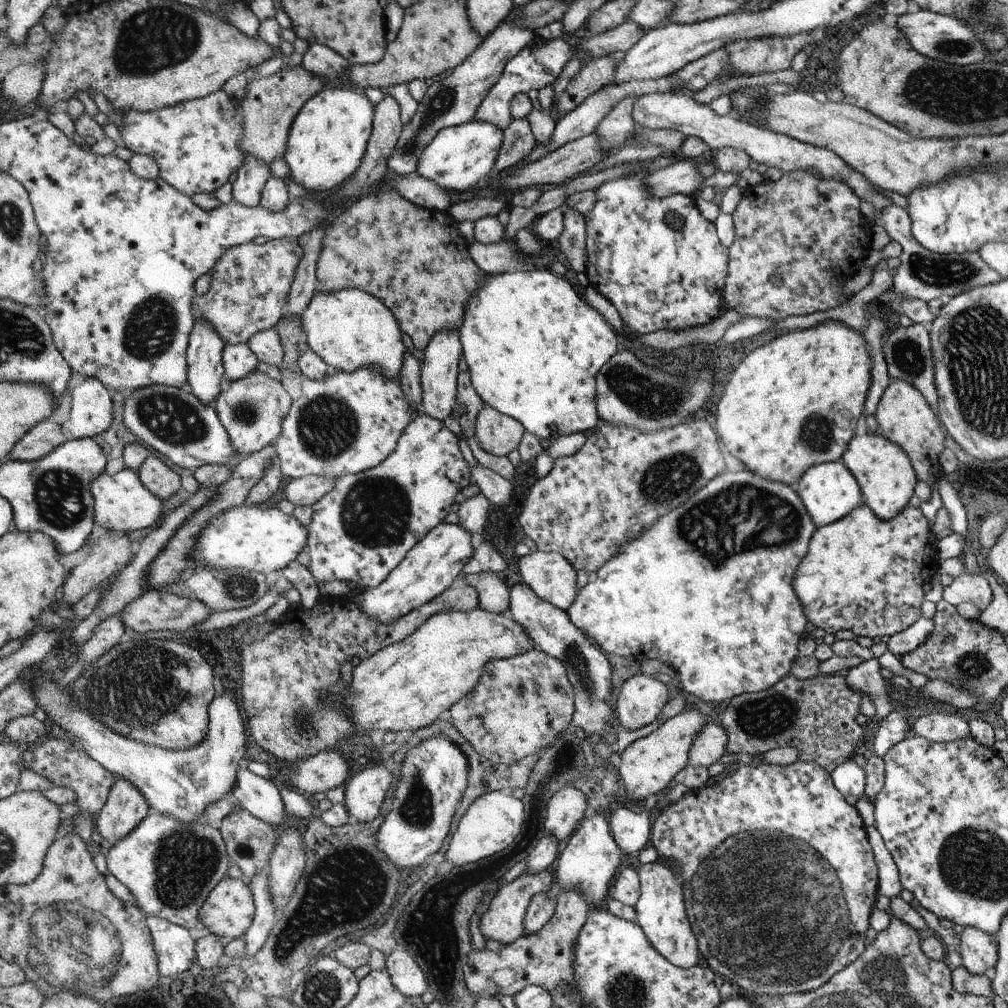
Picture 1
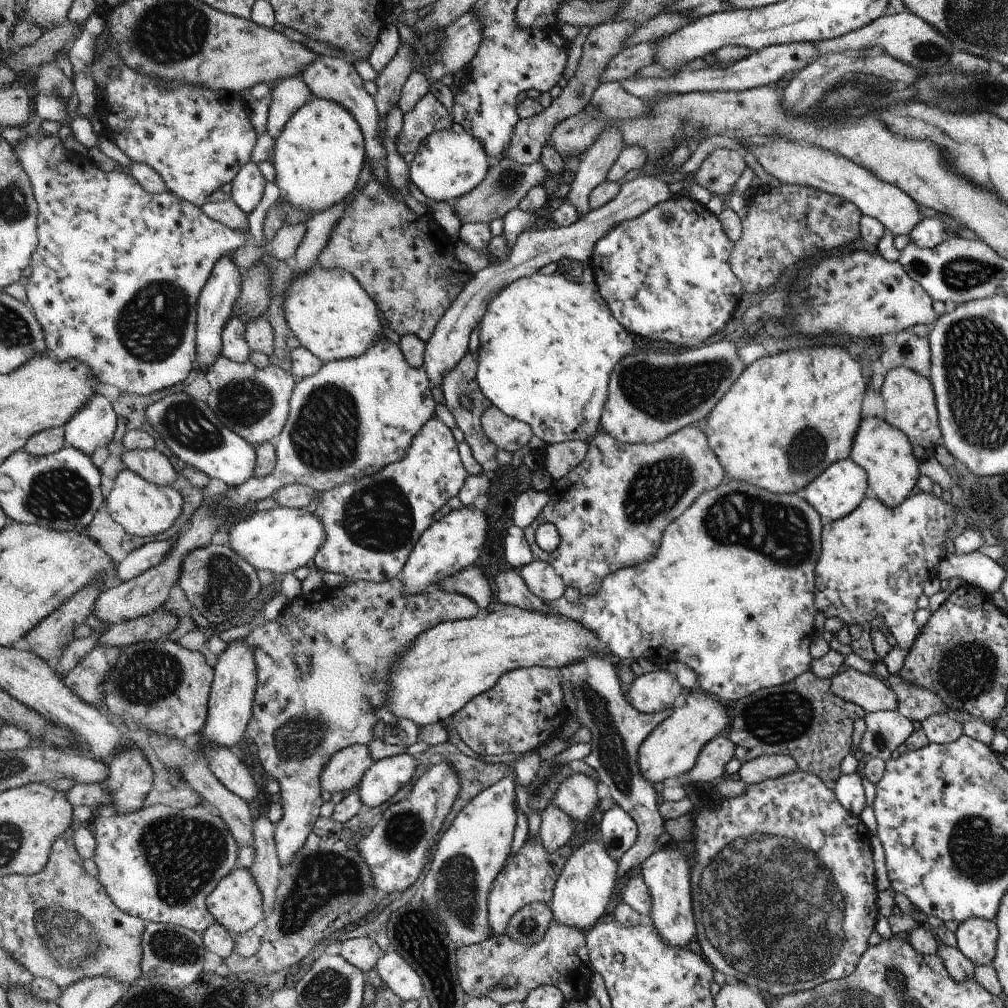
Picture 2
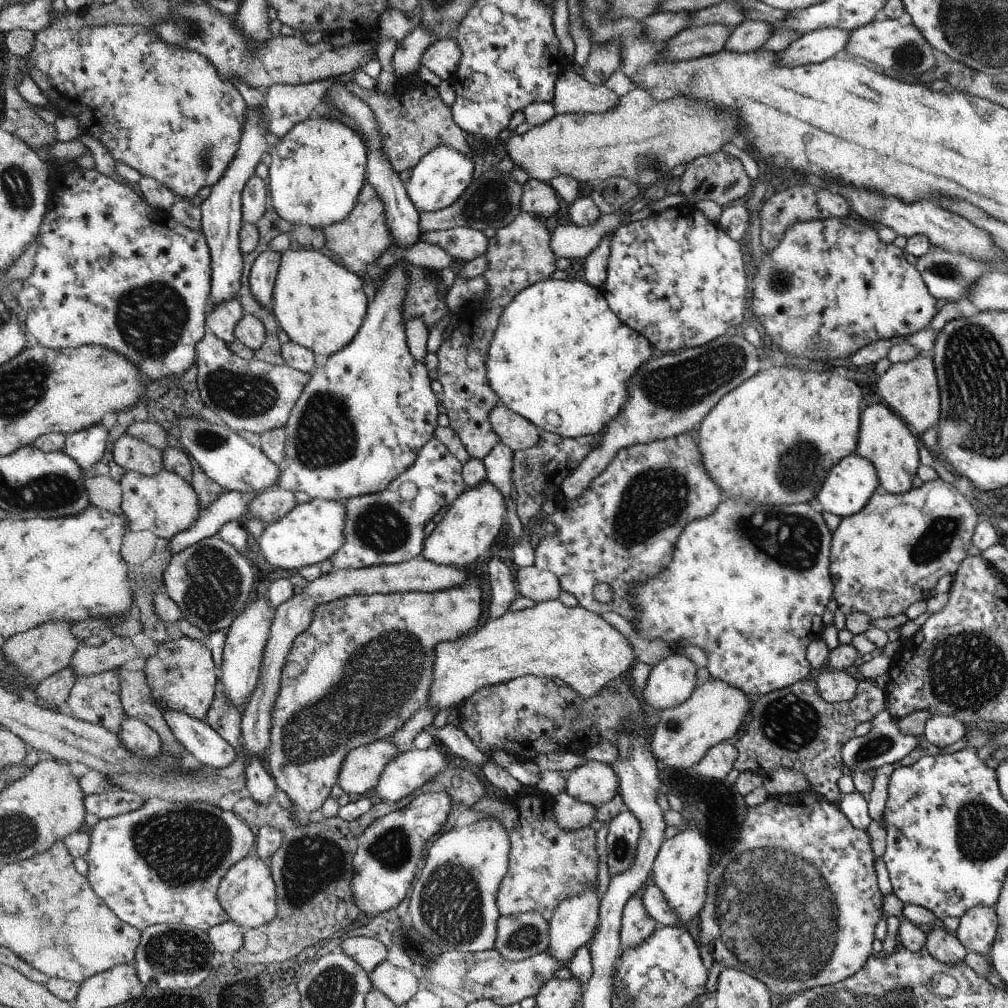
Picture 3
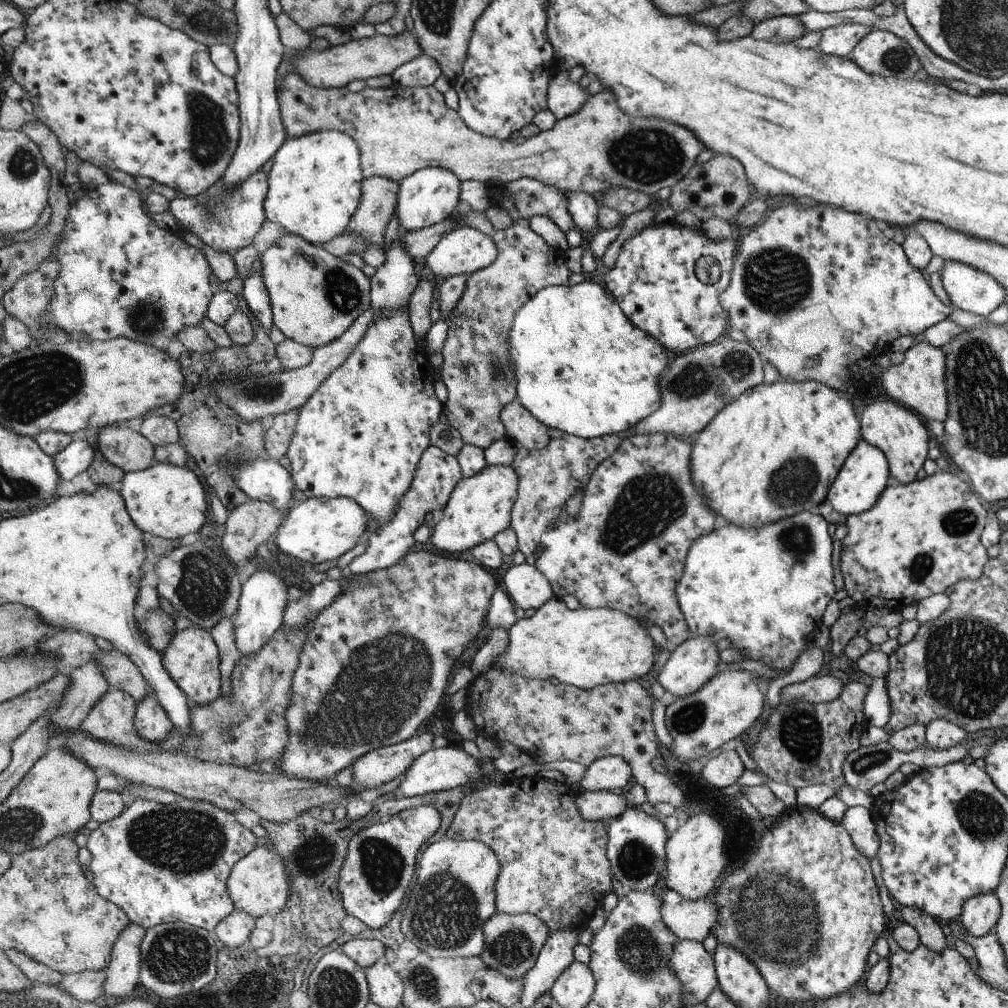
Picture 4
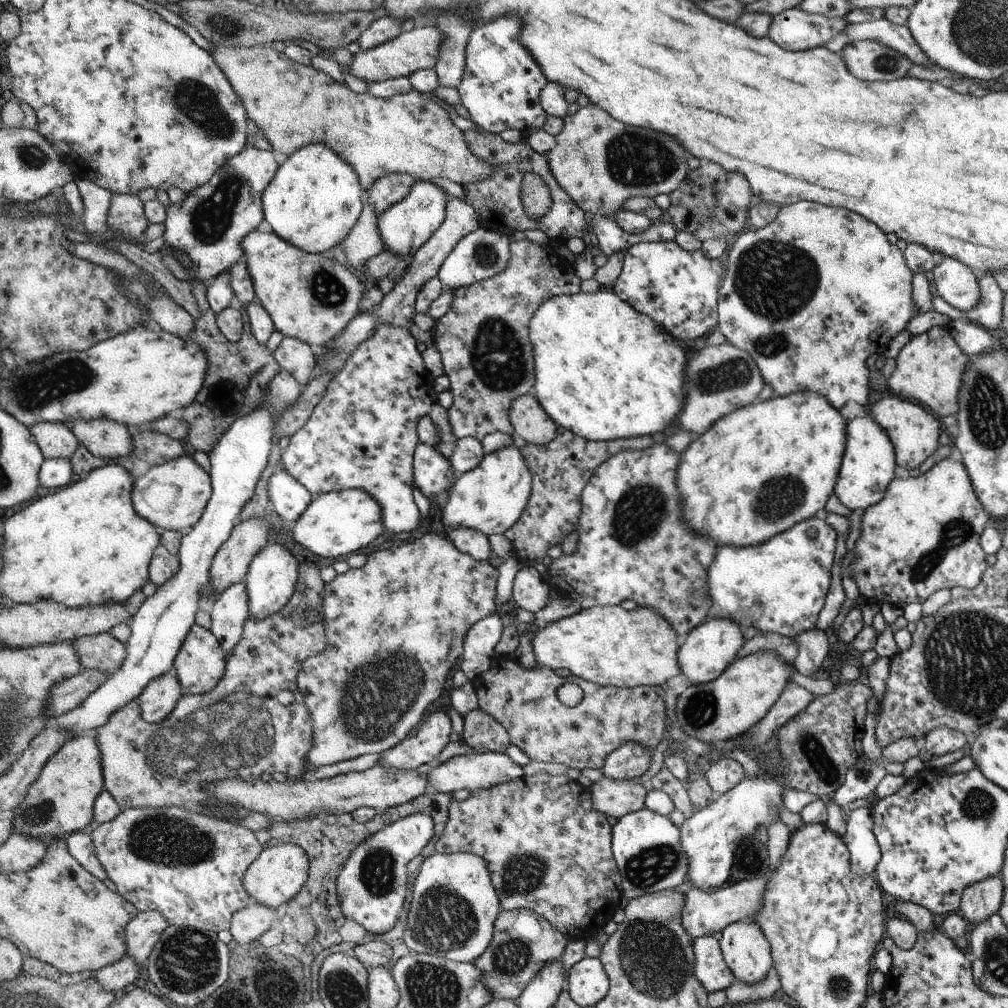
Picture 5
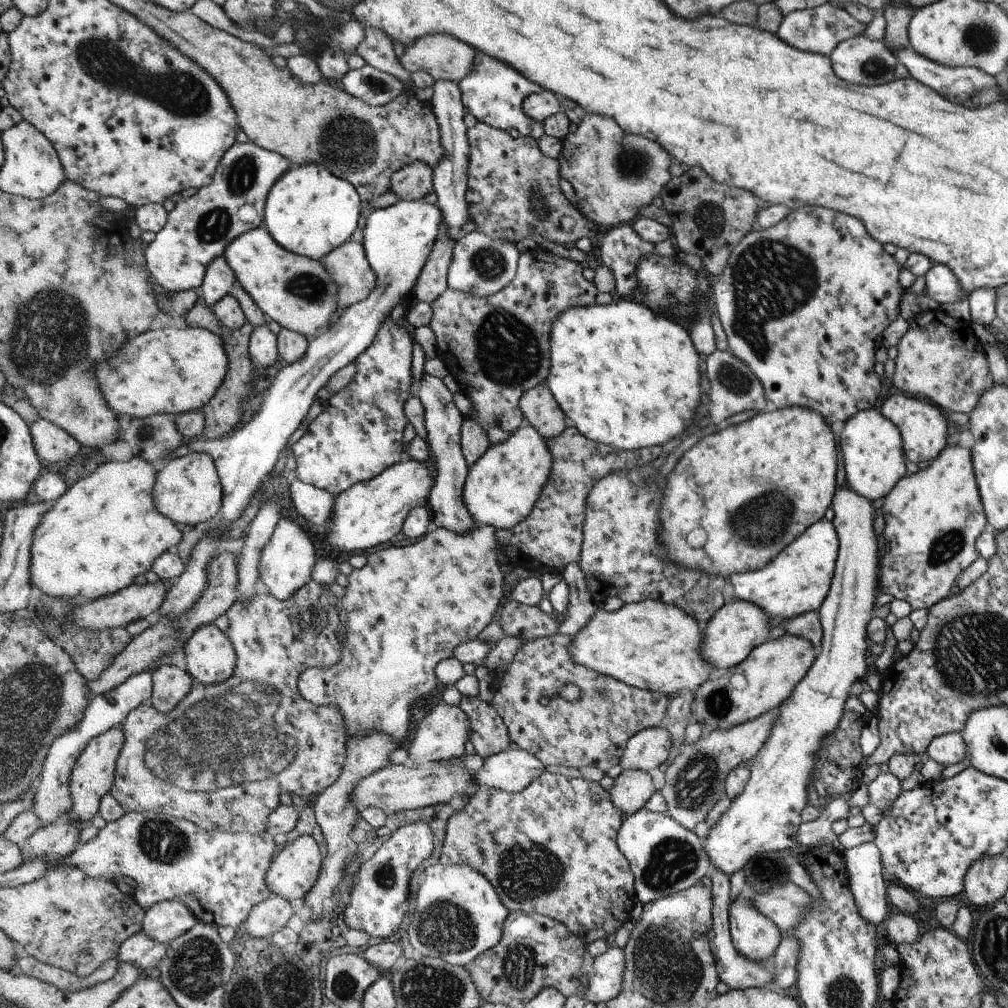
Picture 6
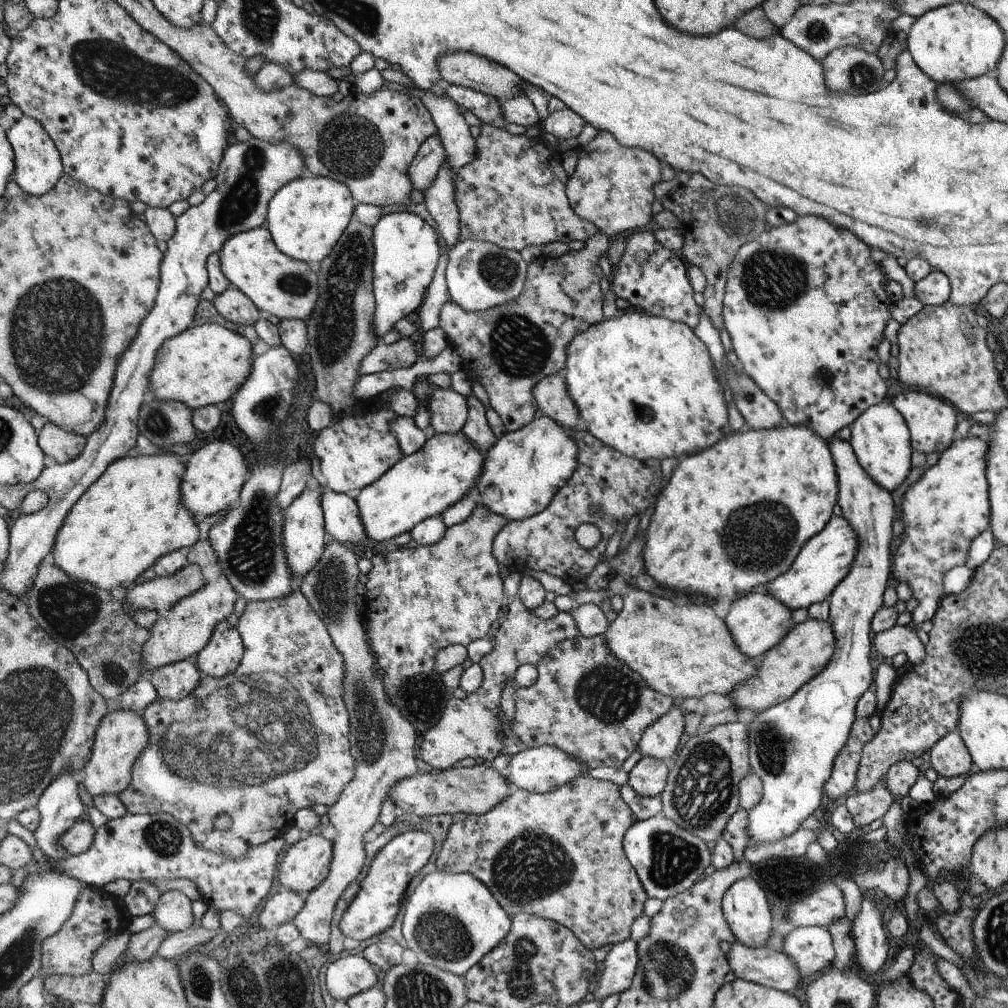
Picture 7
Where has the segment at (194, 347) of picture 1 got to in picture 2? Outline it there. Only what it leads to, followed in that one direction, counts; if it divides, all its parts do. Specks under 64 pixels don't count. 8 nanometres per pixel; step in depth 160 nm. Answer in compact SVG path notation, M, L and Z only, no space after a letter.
M226 253L214 266L212 276L208 280L205 289L202 290L201 300L198 301L198 362L200 370L209 369L210 365L216 364L218 357L222 356L223 340L222 332L234 314L233 308L241 294L243 283L242 269L232 261L232 253Z

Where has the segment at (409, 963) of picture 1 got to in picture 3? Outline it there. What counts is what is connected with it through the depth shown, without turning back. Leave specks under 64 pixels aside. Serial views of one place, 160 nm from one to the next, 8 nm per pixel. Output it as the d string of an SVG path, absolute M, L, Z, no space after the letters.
M388 960L371 973L374 988L387 996L396 1006L406 1004L418 992L418 977L398 969Z

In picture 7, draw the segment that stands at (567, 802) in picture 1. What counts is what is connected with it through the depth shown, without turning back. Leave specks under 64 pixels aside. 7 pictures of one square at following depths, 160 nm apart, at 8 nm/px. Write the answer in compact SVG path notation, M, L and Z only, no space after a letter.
M674 706L645 730L638 750L643 756L666 760L676 752L684 734L684 716L680 706Z

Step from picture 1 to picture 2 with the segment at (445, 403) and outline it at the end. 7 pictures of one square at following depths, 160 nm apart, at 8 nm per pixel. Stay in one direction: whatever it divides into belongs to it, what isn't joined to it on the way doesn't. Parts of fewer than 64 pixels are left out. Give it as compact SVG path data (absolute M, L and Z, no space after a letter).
M630 176L622 181L620 193L604 206L591 209L588 214L580 217L574 224L568 226L545 225L539 229L524 231L519 234L513 250L508 258L501 262L493 262L491 266L473 274L472 280L465 286L463 292L453 302L452 308L441 318L433 336L425 343L423 369L429 371L430 382L441 387L442 377L454 368L455 364L469 351L470 333L483 319L487 306L493 298L518 279L532 276L540 272L546 265L558 260L570 258L578 262L590 262L597 242L601 241L616 225L621 222L638 218L649 208L671 198L668 185L653 177Z

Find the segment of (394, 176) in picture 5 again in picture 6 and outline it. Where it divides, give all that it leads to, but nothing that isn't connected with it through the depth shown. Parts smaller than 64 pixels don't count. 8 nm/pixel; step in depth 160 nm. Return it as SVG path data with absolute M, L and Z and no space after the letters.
M411 162L393 174L390 184L390 192L402 201L423 199L429 192L434 192L433 168L425 162Z

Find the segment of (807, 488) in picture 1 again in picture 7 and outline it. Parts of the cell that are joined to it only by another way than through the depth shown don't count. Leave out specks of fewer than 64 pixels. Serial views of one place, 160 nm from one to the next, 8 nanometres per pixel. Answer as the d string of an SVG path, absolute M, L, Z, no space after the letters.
M881 402L865 410L852 425L851 439L858 462L865 467L870 478L886 490L896 490L910 474L912 468L912 435L904 415L890 402Z

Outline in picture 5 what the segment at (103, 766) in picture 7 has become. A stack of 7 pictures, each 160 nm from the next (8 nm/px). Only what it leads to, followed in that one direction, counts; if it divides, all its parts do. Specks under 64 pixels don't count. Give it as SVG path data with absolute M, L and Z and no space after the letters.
M92 733L66 741L46 763L41 777L31 788L29 797L14 810L17 832L43 839L61 838L82 830L92 822L94 800L104 788L100 743Z

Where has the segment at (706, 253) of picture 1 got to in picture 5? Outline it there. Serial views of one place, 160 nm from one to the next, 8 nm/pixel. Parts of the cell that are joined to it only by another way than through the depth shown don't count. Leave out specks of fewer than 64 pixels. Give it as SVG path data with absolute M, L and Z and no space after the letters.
M676 241L657 243L638 243L631 246L623 256L623 267L618 280L609 288L618 295L618 298L630 303L638 312L647 314L653 318L664 330L682 345L688 344L704 336L706 332L712 332L719 322L717 303L719 298L720 278L724 271L720 266L721 258L710 260L701 253L684 251Z

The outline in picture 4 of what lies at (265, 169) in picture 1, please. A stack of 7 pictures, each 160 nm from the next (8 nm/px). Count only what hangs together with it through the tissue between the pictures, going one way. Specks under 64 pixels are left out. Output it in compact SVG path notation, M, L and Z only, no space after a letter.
M258 169L248 180L242 181L227 196L227 211L218 211L218 198L209 195L209 202L200 204L194 197L175 198L169 202L169 211L175 216L177 222L183 227L181 230L198 236L203 246L212 247L219 253L232 256L234 252L252 245L254 236L260 232L262 223L266 220L264 201L268 192L269 182L266 182L266 172Z

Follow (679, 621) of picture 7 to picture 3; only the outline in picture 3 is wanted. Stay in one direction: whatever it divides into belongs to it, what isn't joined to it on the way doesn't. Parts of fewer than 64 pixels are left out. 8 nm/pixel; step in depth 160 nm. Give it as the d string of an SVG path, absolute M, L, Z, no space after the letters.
M552 599L549 601L544 601L541 603L533 604L530 608L525 608L519 611L508 611L497 619L489 619L485 626L480 628L480 630L464 636L462 639L451 643L442 643L437 646L436 650L436 662L433 668L433 684L432 689L430 689L429 702L426 705L431 704L437 712L444 710L446 708L453 708L454 705L458 704L458 707L462 705L468 697L472 697L474 693L480 689L484 689L487 686L497 685L498 683L505 683L508 681L513 681L515 678L523 677L526 675L536 675L538 677L546 678L560 678L566 682L568 687L572 687L578 694L580 694L582 699L587 699L590 697L596 697L597 693L600 692L605 685L608 685L610 681L614 679L622 678L624 672L632 670L633 664L636 662L636 657L634 656L634 650L630 642L620 633L615 627L612 627L600 613L589 611L584 607L567 607L559 599Z

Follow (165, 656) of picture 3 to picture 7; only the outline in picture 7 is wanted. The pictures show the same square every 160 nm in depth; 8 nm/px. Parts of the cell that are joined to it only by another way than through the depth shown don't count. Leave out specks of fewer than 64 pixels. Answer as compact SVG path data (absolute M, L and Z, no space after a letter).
M224 619L216 625L207 645L198 653L196 664L203 676L225 677L238 668L244 652L240 631Z

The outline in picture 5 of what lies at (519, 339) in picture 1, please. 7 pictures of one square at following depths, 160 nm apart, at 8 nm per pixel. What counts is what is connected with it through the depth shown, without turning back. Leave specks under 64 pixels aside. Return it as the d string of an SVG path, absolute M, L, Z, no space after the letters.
M601 288L595 294L578 293L577 295L556 295L544 301L529 324L529 337L533 344L535 358L536 384L532 393L545 411L560 427L573 431L574 434L590 441L615 441L632 437L644 437L666 430L674 420L678 420L681 410L684 409L684 370L686 370L686 352L682 343L678 342L669 331L664 330L653 318L638 312L630 303L618 298L618 295L609 288Z

